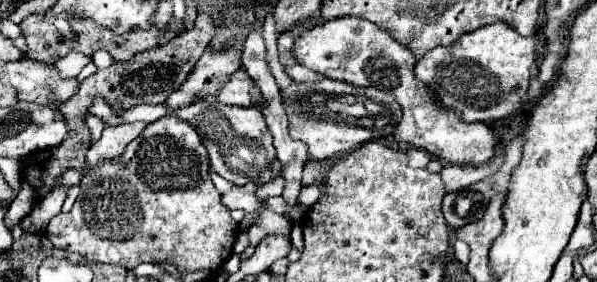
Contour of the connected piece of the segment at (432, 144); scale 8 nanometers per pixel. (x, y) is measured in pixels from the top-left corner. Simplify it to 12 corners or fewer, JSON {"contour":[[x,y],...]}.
{"contour":[[360,17],[304,31],[300,65],[400,101],[398,141],[482,165],[496,139],[414,77],[414,53]]}

